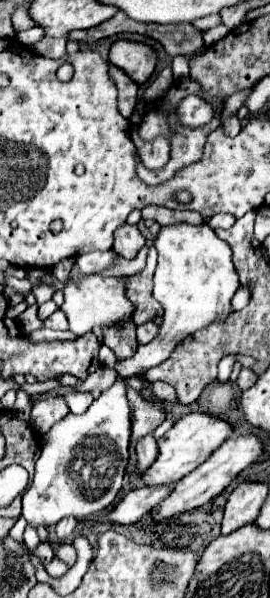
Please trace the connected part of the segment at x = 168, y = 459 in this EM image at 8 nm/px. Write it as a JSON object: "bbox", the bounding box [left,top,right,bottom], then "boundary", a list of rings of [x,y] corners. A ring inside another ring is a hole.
{"bbox":[141,413,233,487],"boundary":[[[189,413],[185,417],[181,417],[159,441],[159,455],[153,461],[153,465],[149,465],[147,471],[141,473],[141,483],[149,485],[149,487],[159,487],[159,485],[171,485],[177,483],[177,479],[185,477],[187,473],[191,473],[195,467],[199,467],[205,459],[209,459],[209,455],[231,435],[233,427],[217,417],[205,415],[205,413]]]}

